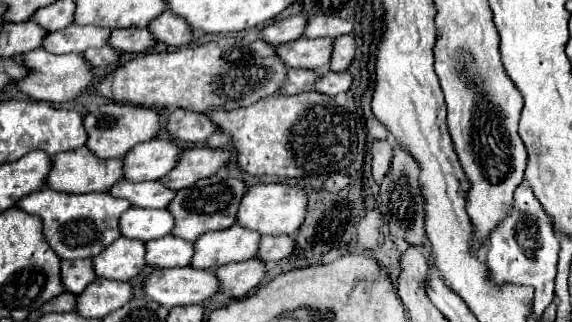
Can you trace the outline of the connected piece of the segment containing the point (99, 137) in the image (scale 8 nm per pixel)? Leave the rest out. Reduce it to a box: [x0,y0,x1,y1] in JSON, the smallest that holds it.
[84,103,160,159]

